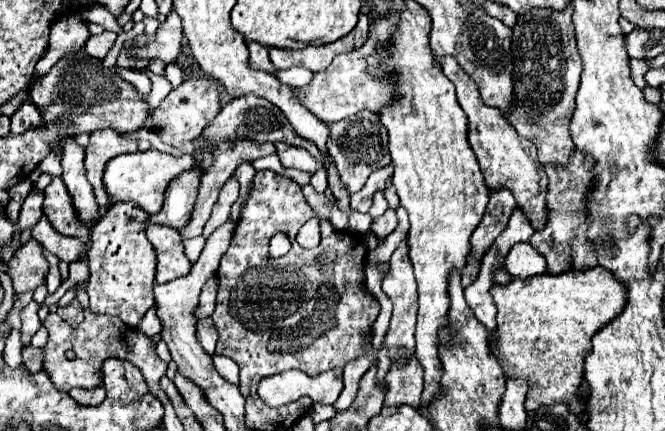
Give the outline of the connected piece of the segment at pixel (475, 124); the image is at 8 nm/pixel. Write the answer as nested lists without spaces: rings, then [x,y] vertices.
[[[452,56],[440,58],[440,64],[442,64],[444,74],[456,86],[458,102],[468,116],[468,142],[478,158],[478,164],[480,164],[480,170],[484,174],[488,188],[508,188],[514,194],[520,210],[524,210],[528,216],[536,216],[536,230],[542,230],[546,226],[548,176],[536,156],[536,152],[538,152],[536,146],[530,140],[518,136],[516,130],[508,124],[508,120],[504,118],[504,114],[498,108],[490,108],[482,102],[482,96],[474,84],[474,80],[460,68],[456,58],[452,58]]]

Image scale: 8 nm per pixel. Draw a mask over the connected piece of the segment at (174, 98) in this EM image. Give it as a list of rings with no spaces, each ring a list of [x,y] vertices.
[[[208,76],[186,80],[184,84],[174,88],[162,100],[162,104],[154,110],[154,114],[150,118],[150,128],[162,138],[164,144],[172,144],[176,148],[182,142],[198,138],[202,134],[202,130],[208,126],[208,122],[212,122],[214,116],[220,112],[220,92],[218,92],[218,88],[220,88],[218,82],[208,78]]]

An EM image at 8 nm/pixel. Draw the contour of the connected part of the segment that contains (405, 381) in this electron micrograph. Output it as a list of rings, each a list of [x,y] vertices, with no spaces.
[[[412,358],[406,366],[392,366],[388,376],[388,396],[384,406],[400,406],[408,404],[412,408],[420,406],[424,370],[416,358]]]

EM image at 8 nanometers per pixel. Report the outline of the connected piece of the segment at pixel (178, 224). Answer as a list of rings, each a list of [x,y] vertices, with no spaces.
[[[190,170],[178,176],[166,190],[166,200],[162,210],[158,214],[152,214],[150,222],[170,226],[174,230],[184,228],[184,224],[190,220],[190,214],[198,196],[198,180],[200,180],[200,174],[196,170]]]

